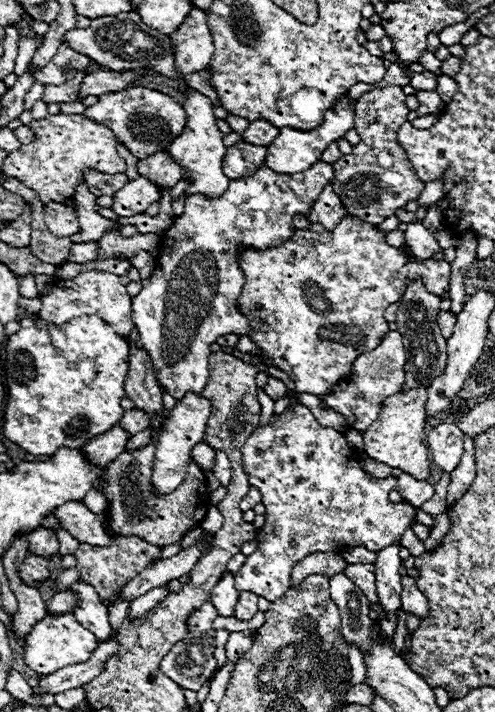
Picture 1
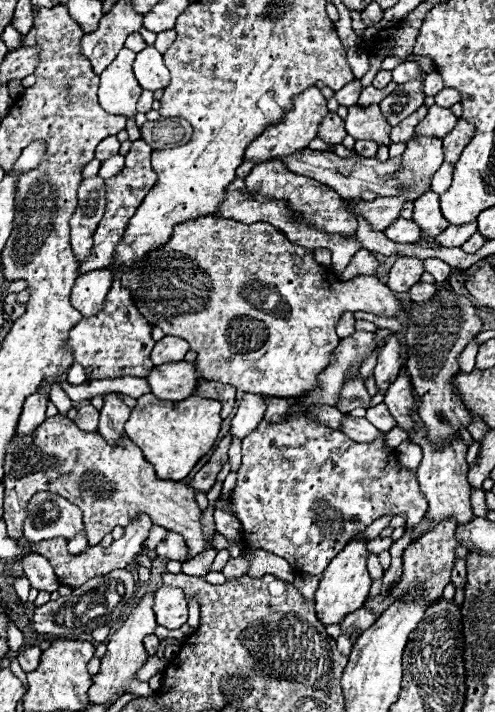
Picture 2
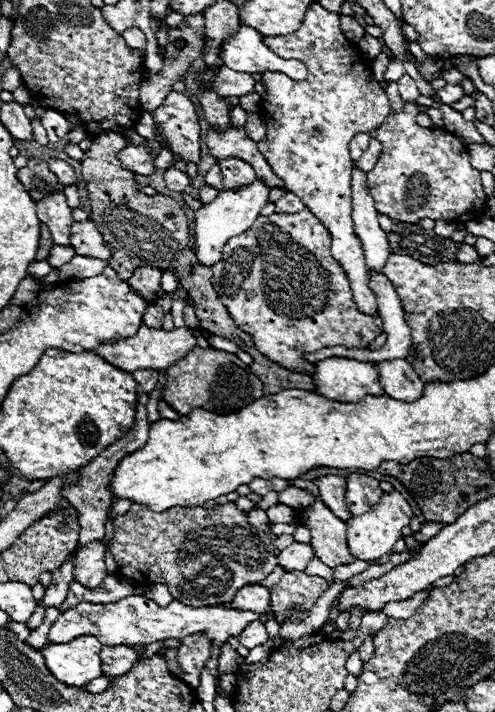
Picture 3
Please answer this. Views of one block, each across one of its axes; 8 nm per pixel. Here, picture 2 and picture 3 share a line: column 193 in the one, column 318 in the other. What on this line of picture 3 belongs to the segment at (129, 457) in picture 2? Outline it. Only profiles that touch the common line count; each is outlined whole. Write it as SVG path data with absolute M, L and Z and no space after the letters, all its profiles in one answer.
M296 478L296 482L288 482L288 484L296 486L300 490L306 490L314 496L314 502L308 508L298 510L298 520L302 522L302 526L306 526L310 530L310 534L312 534L310 544L312 544L316 556L320 558L320 562L324 562L330 568L354 562L352 554L348 552L346 522L342 522L340 518L336 518L330 512L330 508L320 498L318 486L314 482L302 480L302 478Z

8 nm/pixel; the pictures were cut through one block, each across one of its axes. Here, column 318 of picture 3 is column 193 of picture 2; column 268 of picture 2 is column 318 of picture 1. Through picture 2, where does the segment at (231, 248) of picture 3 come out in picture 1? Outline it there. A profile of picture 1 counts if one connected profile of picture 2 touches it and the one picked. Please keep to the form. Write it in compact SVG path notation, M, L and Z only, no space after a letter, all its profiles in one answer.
M344 218L344 222L340 222L336 226L334 232L324 230L322 226L312 224L308 230L296 230L294 236L290 240L286 240L282 246L278 248L268 248L268 250L244 250L242 252L242 270L246 276L246 286L242 290L240 296L240 310L244 310L244 314L248 314L250 326L252 326L252 340L262 348L264 356L278 366L282 372L286 372L290 376L290 380L296 384L296 392L306 392L306 394L314 394L314 396L324 396L328 392L332 392L332 388L348 378L352 374L352 362L362 354L362 352L370 352L374 350L374 346L378 346L378 342L382 342L382 338L388 334L388 322L384 320L384 310L396 302L396 298L400 298L400 294L404 292L404 278L424 278L424 284L428 286L428 290L432 290L434 294L442 294L444 288L448 288L448 280L450 280L450 264L440 260L440 262L410 262L406 266L406 258L398 252L398 248L392 248L386 244L386 234L378 232L376 226L368 226L366 222L360 222L358 218Z

